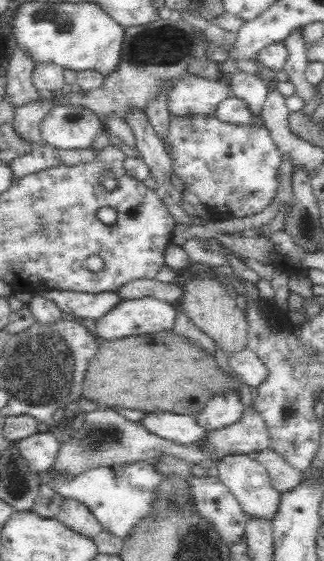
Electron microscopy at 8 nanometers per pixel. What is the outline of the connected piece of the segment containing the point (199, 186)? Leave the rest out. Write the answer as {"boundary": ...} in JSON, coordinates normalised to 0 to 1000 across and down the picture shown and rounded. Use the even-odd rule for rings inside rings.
{"boundary":[[[525,201],[512,228],[506,262],[525,278],[534,310],[559,321],[568,335],[596,344],[645,374],[654,394],[694,394],[707,389],[756,389],[812,378],[855,349],[858,307],[867,296],[867,269],[812,223],[725,221],[682,214],[670,201],[540,205]]]}

